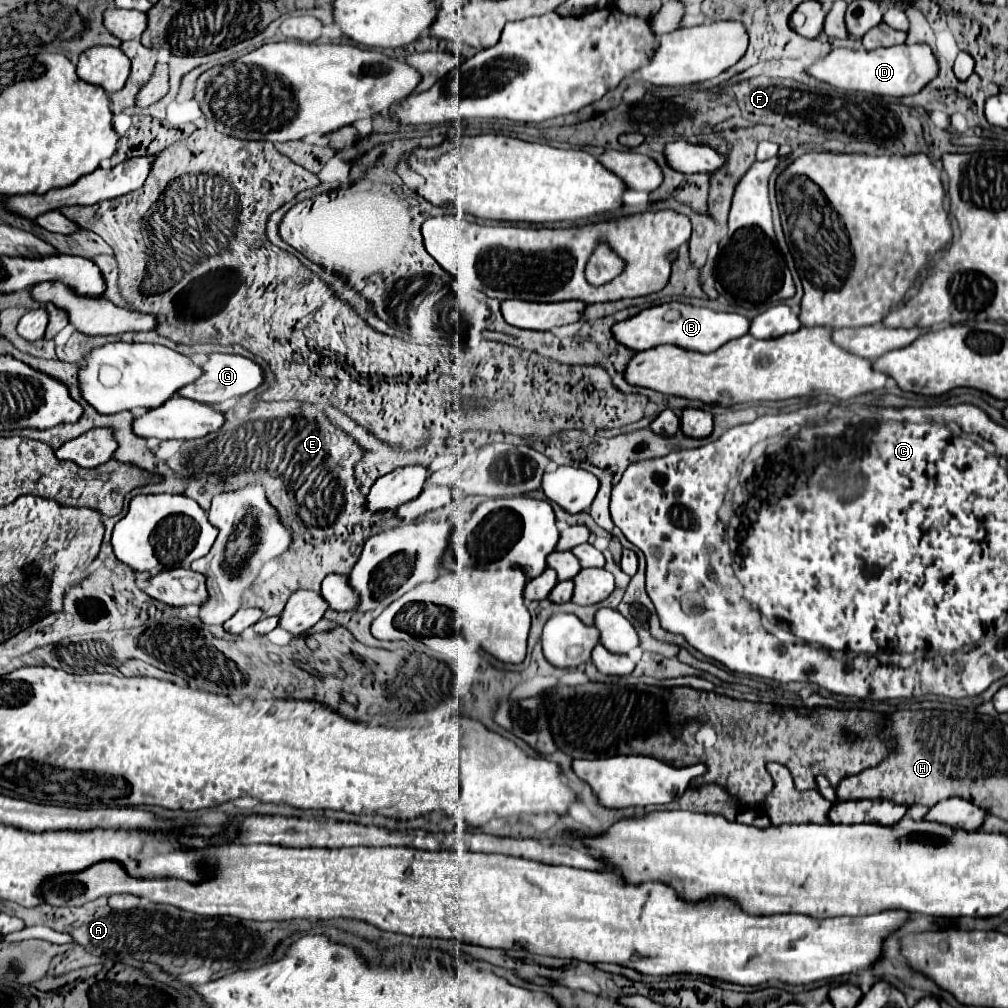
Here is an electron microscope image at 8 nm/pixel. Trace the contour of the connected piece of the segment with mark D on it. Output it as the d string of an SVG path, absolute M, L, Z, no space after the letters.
M895 45L889 49L833 49L825 59L817 61L809 73L829 83L837 89L845 91L867 91L881 97L907 97L919 93L929 81L933 81L939 73L939 63L929 45Z

